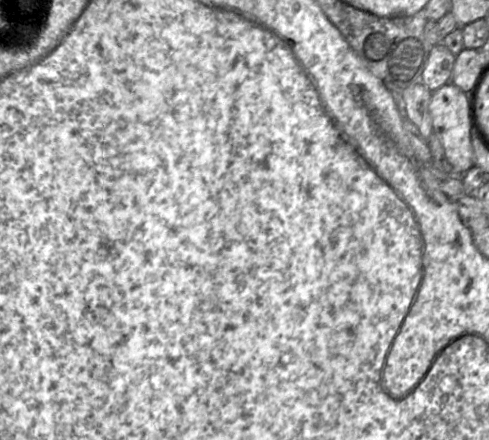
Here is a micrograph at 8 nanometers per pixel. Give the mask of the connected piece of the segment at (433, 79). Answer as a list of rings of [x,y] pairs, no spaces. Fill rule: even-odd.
[[[442,43],[434,44],[431,47],[427,64],[421,76],[423,83],[431,92],[451,80],[451,73],[454,67],[456,55],[454,55]]]

